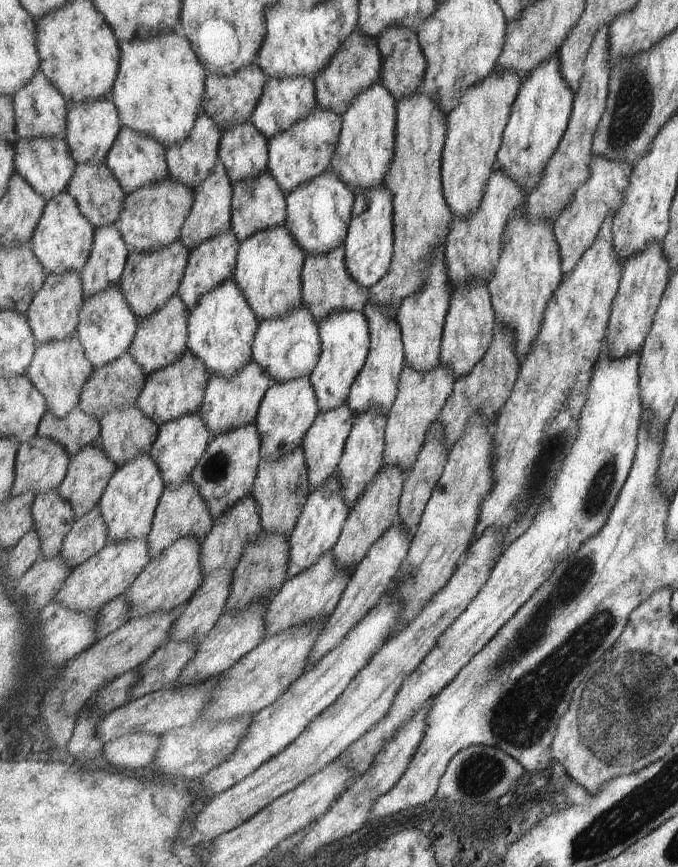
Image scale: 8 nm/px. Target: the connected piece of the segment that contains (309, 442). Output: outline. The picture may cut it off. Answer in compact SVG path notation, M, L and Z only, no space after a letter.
M349 403L343 404L343 406L335 408L335 410L329 410L329 412L319 411L318 419L315 420L311 430L307 432L307 436L305 436L302 444L307 468L309 469L310 494L318 487L323 486L325 482L329 482L331 476L338 474L339 464L342 463L347 440L350 439L350 432L355 424L355 418L355 414L349 408Z

